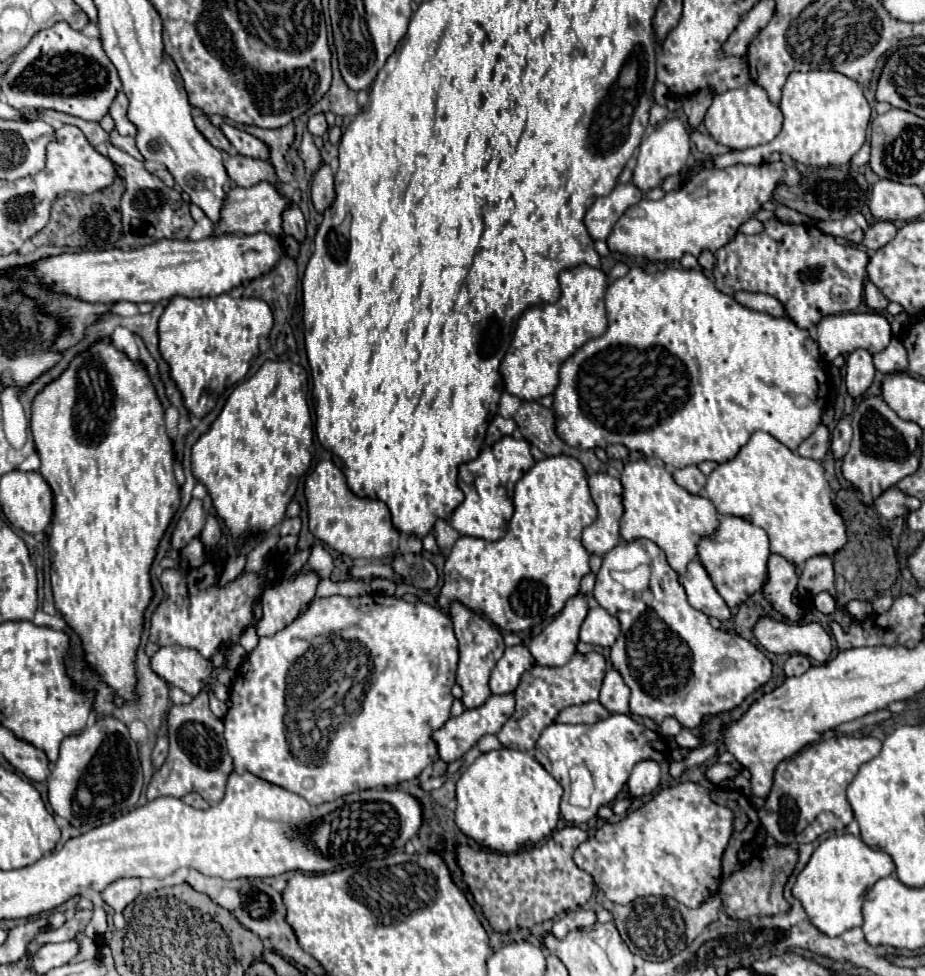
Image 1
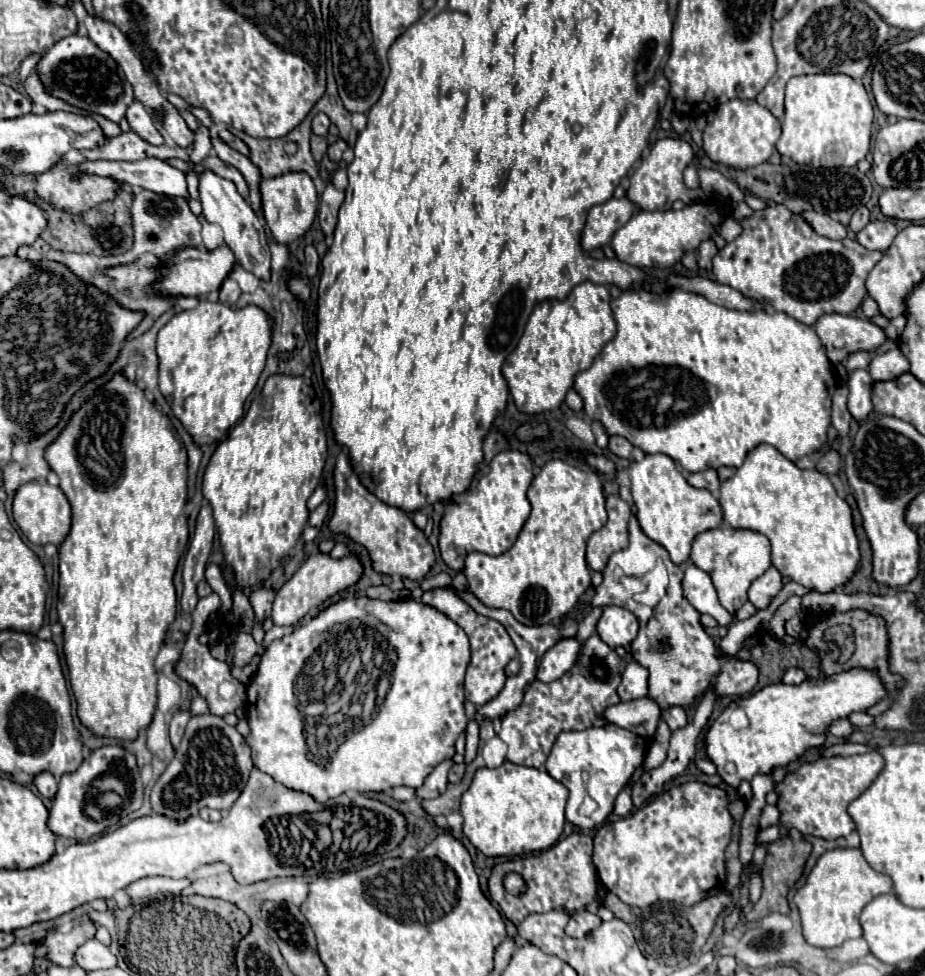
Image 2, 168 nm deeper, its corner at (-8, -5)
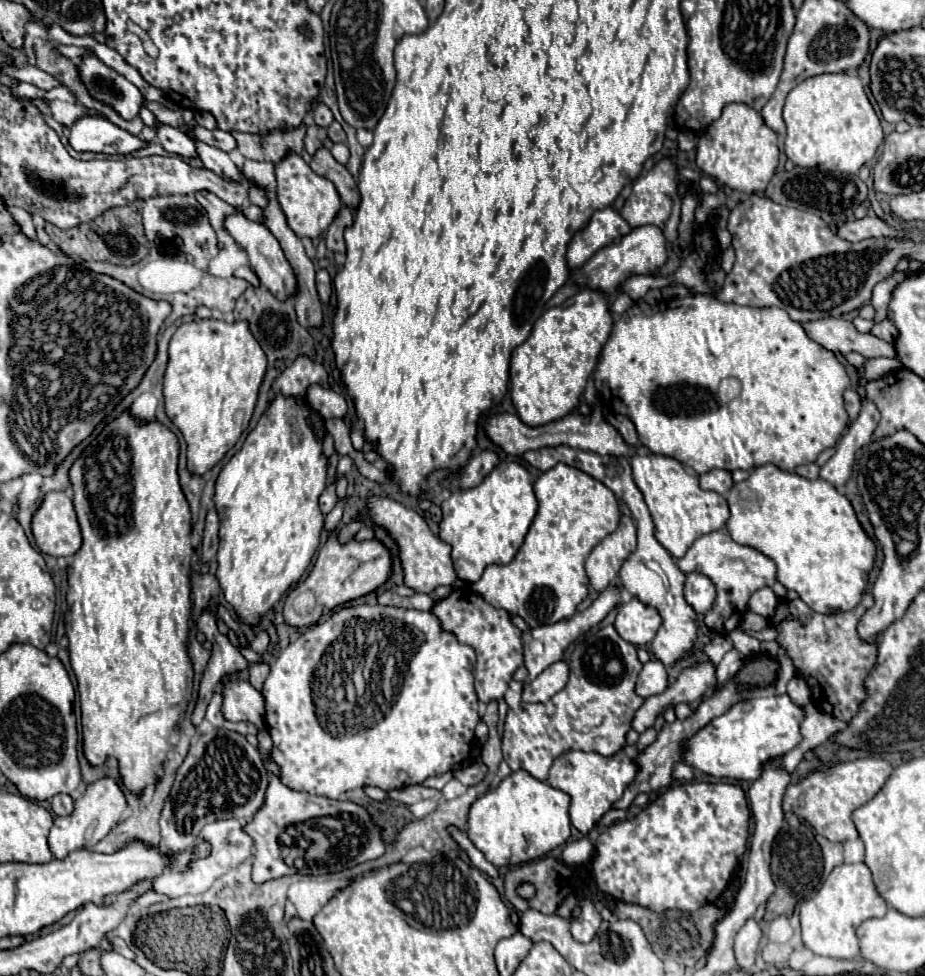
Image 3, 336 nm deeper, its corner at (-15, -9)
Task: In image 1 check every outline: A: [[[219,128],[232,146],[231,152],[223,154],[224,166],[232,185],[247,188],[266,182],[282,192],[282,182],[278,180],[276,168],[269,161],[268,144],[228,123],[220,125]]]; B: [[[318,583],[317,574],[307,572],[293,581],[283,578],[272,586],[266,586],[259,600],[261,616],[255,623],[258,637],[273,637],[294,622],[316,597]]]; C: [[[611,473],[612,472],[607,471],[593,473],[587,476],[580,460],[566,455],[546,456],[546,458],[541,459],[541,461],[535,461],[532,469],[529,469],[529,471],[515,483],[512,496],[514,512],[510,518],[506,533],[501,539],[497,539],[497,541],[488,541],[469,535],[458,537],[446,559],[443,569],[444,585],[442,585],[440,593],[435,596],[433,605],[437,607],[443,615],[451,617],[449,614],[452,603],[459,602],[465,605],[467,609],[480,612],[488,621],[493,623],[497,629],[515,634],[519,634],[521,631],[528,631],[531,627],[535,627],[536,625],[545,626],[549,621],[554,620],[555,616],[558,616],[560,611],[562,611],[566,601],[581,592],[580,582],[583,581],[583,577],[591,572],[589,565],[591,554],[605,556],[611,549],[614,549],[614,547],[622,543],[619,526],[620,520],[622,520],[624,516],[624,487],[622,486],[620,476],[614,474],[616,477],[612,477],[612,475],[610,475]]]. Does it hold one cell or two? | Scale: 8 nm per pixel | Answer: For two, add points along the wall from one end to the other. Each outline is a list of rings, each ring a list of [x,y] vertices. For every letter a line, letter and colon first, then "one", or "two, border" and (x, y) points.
A: two, border (232, 151), (234, 150), (253, 158), (268, 160)
B: one
C: two, border (587, 476), (586, 481), (596, 508), (596, 517), (581, 532), (581, 542), (590, 554)

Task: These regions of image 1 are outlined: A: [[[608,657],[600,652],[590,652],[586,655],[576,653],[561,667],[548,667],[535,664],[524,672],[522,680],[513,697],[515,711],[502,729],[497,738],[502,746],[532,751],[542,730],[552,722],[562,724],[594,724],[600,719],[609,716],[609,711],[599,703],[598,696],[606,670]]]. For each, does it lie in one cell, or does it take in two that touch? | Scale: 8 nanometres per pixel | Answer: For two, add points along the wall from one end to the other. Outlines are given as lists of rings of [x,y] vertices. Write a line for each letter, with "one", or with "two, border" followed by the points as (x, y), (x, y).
A: two, border (596, 700), (564, 707), (553, 718), (554, 721)

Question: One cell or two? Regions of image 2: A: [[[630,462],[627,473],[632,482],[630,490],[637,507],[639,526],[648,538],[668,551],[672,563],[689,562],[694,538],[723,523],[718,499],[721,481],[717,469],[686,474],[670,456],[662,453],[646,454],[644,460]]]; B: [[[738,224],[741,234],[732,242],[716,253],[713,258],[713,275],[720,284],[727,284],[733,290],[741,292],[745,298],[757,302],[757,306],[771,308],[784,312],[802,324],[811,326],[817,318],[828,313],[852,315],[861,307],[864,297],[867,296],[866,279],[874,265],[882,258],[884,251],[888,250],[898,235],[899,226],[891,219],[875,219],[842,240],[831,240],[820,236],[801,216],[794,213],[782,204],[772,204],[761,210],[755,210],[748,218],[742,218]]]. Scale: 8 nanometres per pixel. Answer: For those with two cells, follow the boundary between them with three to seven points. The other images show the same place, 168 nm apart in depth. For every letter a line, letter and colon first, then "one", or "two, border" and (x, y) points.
A: two, border (686, 474), (686, 479), (692, 485), (707, 489), (717, 498)
B: two, border (852, 237), (868, 249), (879, 249), (883, 252)

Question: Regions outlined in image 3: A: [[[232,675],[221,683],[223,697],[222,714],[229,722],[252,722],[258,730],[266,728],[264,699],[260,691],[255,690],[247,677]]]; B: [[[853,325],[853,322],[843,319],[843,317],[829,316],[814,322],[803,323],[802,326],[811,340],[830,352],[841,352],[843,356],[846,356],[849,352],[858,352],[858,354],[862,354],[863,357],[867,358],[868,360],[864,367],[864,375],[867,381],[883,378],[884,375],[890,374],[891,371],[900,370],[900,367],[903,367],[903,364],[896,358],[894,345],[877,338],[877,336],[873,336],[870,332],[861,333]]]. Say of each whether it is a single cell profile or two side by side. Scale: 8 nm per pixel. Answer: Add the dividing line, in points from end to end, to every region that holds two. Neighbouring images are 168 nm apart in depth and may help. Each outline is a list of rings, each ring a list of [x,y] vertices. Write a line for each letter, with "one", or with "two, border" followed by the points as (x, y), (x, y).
A: one
B: two, border (895, 357), (878, 356), (868, 359)

